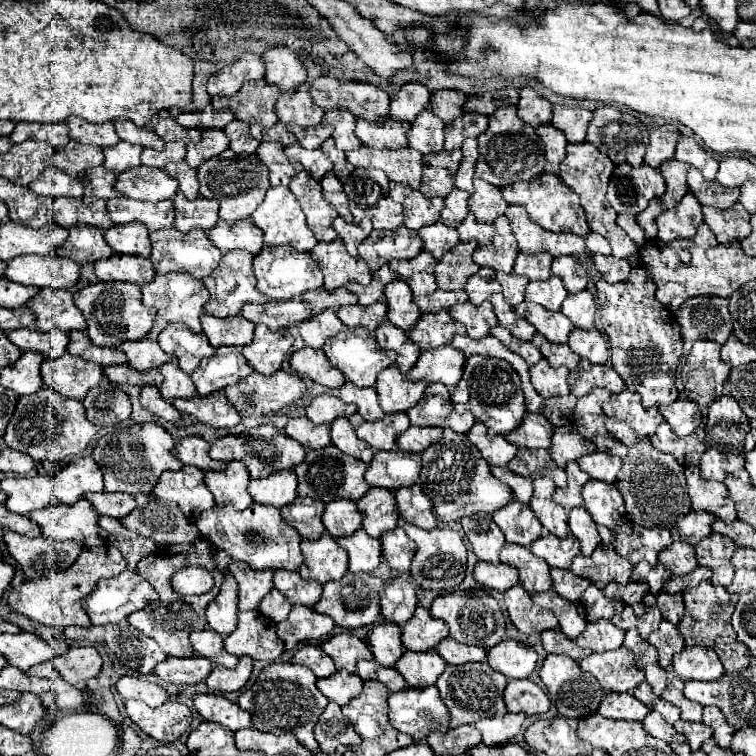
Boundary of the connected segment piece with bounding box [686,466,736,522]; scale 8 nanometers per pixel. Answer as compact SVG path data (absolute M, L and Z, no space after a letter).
M686 466L686 480L688 480L688 488L690 488L688 494L694 510L714 512L714 516L724 522L736 520L734 502L728 496L728 488L724 482L704 480L698 474L698 466Z

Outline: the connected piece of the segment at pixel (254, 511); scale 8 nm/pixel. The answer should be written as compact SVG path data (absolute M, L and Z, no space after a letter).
M254 502L250 508L242 512L230 506L214 506L202 512L196 526L200 534L206 536L206 540L224 550L232 560L242 560L250 564L250 568L254 570L266 570L266 568L298 570L302 564L302 552L300 552L302 536L298 536L298 532L294 532L294 528L288 522L284 522L280 510L274 506L264 506Z

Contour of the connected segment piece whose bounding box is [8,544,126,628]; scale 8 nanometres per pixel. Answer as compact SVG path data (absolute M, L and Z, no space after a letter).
M110 544L86 548L66 572L54 572L48 578L28 580L28 582L12 588L10 596L8 596L8 604L12 610L28 616L30 620L42 622L52 628L66 628L70 624L90 626L86 612L80 608L80 600L94 590L96 580L118 576L124 570L126 570L126 560L118 548L114 548Z

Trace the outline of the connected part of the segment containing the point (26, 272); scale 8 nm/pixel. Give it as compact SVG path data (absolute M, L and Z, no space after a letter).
M58 254L16 256L8 262L6 278L38 288L70 290L80 278L80 264Z

